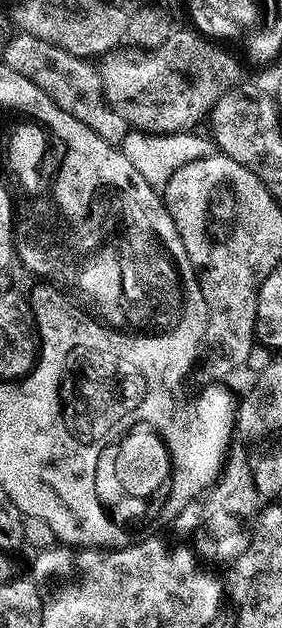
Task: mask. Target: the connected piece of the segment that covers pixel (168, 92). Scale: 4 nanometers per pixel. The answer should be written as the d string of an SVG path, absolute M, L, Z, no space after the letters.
M187 29L172 32L163 45L144 48L136 57L116 52L102 58L103 98L108 108L121 115L132 130L143 134L194 130L195 124L210 114L217 99L238 86L235 84L239 81L239 65L223 50L226 48L198 31Z

